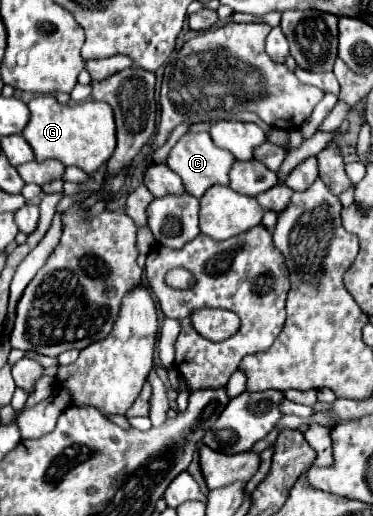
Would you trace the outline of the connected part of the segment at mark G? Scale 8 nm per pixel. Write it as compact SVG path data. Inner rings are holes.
M38 96L28 102L30 120L22 132L34 150L34 158L40 160L60 160L64 166L76 166L86 174L96 172L108 162L116 148L114 134L114 116L112 108L106 102L82 102L62 106L54 96Z

